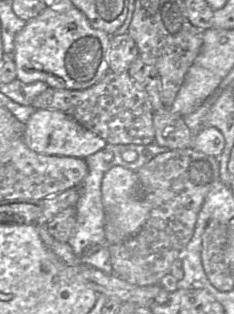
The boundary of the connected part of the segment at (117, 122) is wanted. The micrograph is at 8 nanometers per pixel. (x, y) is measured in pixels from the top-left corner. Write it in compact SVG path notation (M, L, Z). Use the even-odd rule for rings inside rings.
M108 70L98 82L82 90L48 86L33 99L31 106L34 109L59 110L109 144L147 145L155 141L150 100L143 88L129 76L128 71L114 73Z

